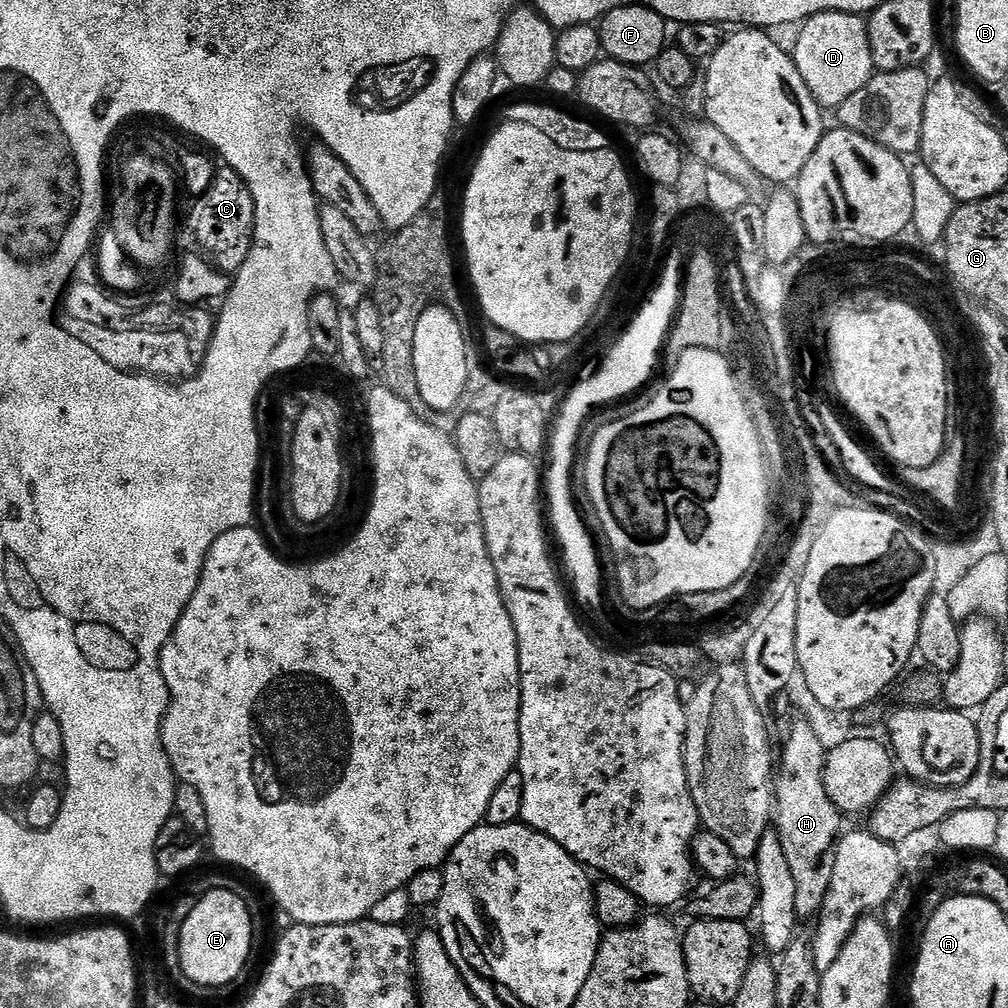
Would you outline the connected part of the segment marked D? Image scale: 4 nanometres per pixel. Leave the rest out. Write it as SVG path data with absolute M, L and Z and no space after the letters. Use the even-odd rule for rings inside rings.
M820 12L803 21L800 30L796 49L790 52L793 62L798 66L798 74L802 74L802 82L806 82L821 109L839 109L840 104L846 102L850 94L862 90L862 86L866 86L874 74L865 17L854 12Z

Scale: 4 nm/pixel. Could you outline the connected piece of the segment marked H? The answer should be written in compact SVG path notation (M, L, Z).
M796 724L788 741L784 744L784 753L779 753L778 767L774 772L774 831L782 842L782 851L786 854L786 863L790 866L790 874L794 877L794 910L797 921L812 920L821 915L826 894L830 890L832 877L832 857L834 849L842 835L840 820L842 814L830 802L830 794L826 794L824 785L824 758L826 747L820 736L808 724Z

